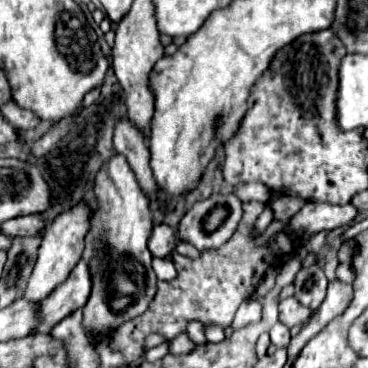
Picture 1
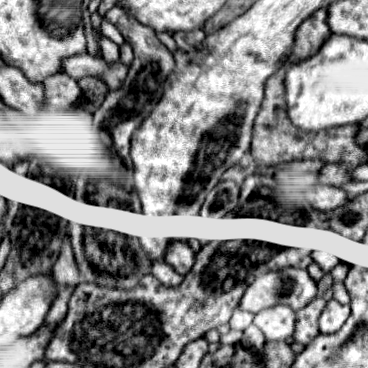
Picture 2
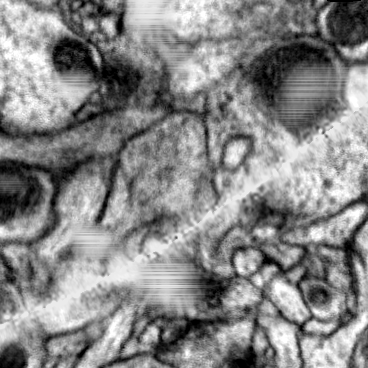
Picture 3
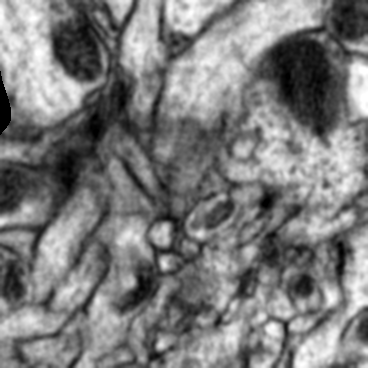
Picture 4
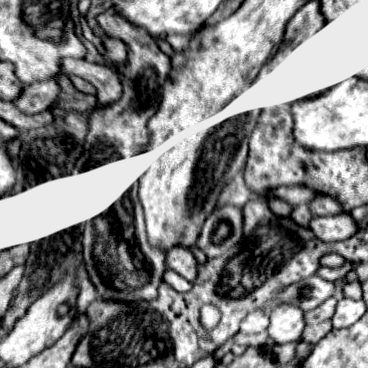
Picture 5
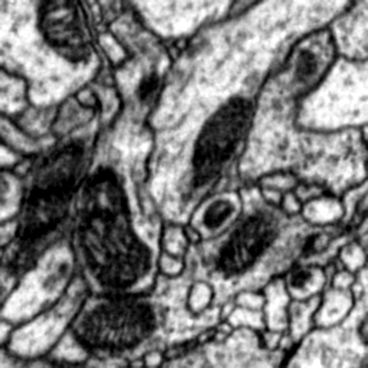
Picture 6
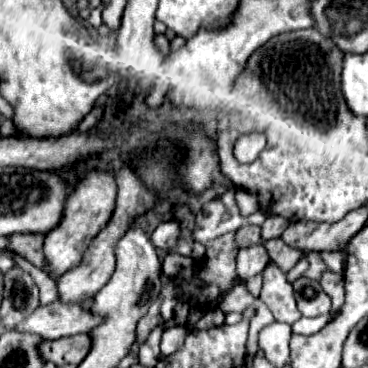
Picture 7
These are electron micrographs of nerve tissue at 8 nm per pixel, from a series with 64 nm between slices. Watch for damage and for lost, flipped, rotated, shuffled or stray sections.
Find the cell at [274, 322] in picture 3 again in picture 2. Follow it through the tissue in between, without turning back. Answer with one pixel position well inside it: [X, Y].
[278, 322]

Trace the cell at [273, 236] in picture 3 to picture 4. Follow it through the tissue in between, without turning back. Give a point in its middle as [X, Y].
[276, 214]

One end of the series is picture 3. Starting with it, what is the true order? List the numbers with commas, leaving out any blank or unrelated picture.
3, 7, 4, 1, 6, 5, 2

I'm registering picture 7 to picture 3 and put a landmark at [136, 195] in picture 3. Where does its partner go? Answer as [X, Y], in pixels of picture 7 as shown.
[147, 190]

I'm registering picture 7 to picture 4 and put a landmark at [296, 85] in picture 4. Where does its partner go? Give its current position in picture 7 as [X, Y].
[290, 83]

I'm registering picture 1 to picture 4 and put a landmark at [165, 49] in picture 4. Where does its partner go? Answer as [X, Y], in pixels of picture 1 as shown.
[162, 49]

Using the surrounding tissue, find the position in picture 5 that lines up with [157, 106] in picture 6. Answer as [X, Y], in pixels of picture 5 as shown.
[160, 103]

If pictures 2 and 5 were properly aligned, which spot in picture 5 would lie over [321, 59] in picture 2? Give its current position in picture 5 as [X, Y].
[325, 94]

